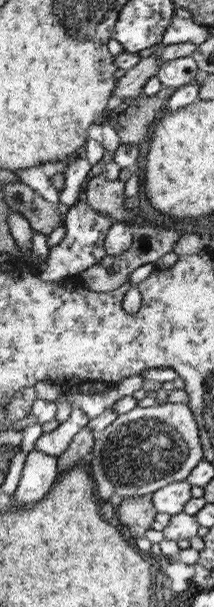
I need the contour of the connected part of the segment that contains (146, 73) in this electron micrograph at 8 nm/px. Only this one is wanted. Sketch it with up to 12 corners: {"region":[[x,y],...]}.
{"region":[[160,50],[143,57],[120,78],[121,100],[143,94],[145,83],[156,76]]}

